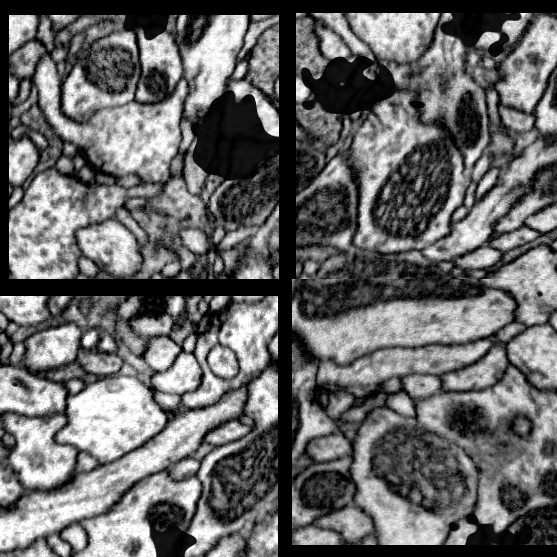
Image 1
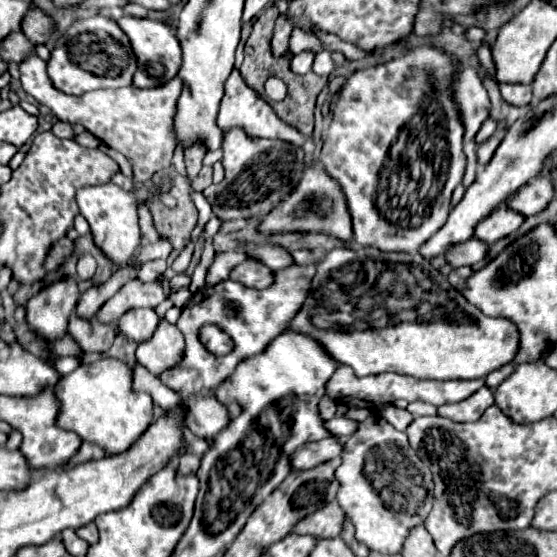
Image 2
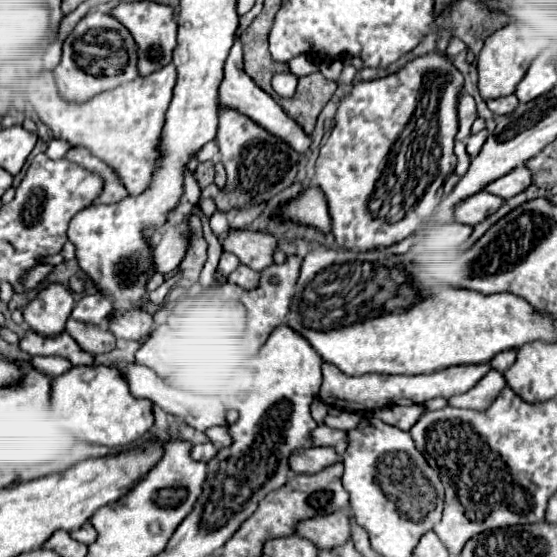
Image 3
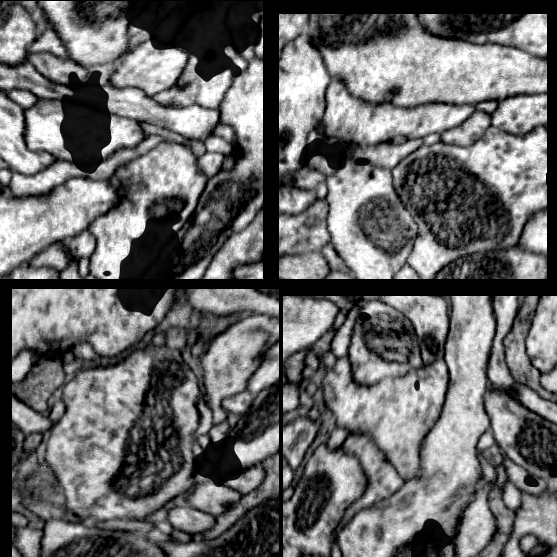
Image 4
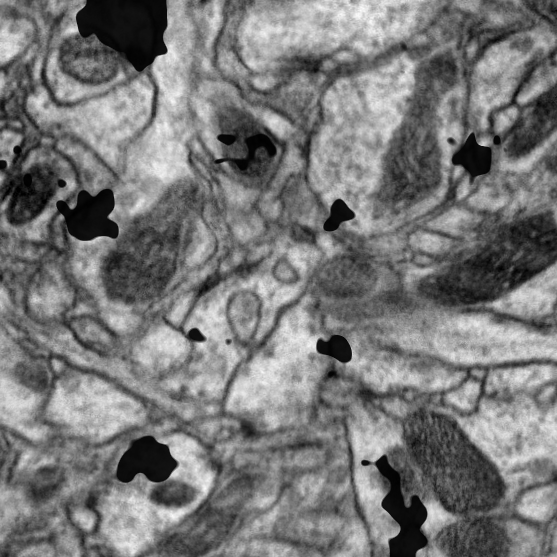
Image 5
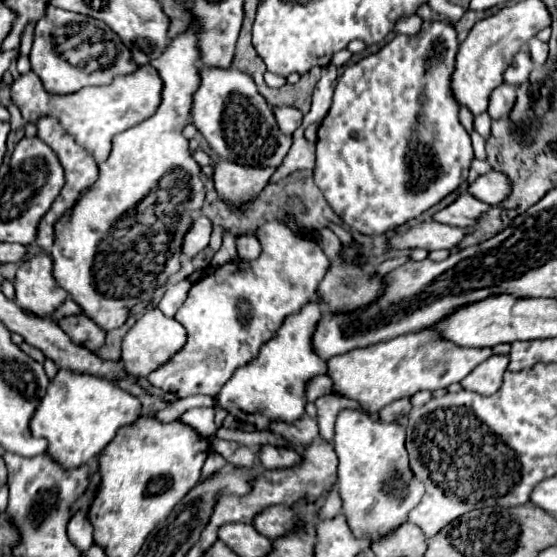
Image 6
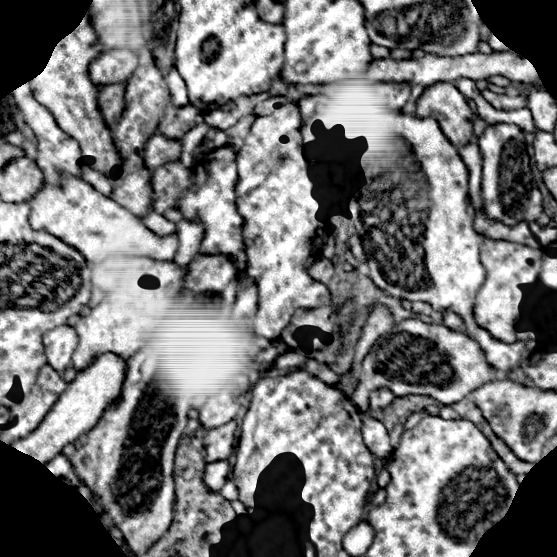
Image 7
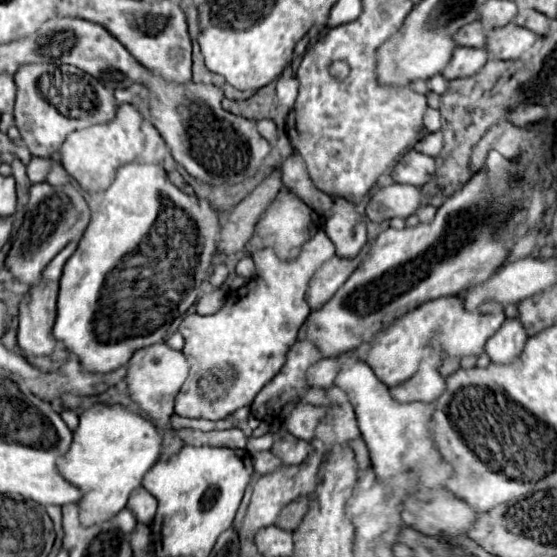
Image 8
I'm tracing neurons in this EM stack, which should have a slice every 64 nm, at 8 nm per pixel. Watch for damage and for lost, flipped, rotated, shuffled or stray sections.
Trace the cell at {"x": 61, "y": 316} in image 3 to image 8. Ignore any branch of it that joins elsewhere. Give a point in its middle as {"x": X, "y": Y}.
{"x": 37, "y": 313}

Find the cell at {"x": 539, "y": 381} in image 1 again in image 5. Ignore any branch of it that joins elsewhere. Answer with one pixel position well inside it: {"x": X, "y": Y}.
{"x": 505, "y": 383}

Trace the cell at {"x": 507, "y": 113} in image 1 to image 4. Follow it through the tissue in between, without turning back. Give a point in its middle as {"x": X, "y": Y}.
{"x": 240, "y": 404}

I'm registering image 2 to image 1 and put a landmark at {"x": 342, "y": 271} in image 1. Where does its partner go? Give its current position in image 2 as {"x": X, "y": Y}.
{"x": 351, "y": 269}

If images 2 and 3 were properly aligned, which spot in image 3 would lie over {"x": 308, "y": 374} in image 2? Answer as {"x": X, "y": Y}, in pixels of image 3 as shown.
{"x": 298, "y": 379}

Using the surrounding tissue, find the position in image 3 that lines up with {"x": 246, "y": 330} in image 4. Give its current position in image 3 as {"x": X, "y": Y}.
{"x": 515, "y": 37}

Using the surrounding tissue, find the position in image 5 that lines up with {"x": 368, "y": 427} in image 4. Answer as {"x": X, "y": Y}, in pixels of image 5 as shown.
{"x": 76, "y": 137}

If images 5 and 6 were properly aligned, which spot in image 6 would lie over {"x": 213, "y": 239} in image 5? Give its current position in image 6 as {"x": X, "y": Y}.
{"x": 205, "y": 229}

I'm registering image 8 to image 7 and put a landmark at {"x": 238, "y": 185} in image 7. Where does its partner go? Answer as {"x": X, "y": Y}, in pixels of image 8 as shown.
{"x": 267, "y": 381}

